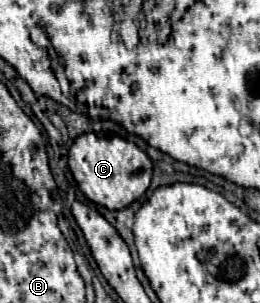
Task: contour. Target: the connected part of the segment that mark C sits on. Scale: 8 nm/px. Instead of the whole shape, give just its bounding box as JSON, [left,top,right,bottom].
[69,134,153,210]

